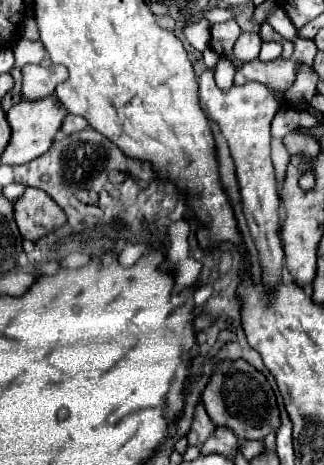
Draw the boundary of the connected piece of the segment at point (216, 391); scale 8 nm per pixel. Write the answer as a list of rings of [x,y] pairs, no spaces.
[[[223,360],[217,366],[203,392],[203,404],[211,422],[233,430],[239,440],[263,440],[267,434],[277,432],[281,426],[281,416],[271,384],[245,360]]]

